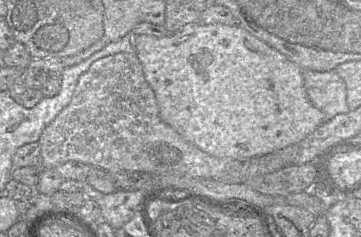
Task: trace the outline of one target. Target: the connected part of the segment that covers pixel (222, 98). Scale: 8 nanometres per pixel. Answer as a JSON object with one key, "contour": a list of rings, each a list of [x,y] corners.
{"contour":[[[200,22],[190,23],[166,37],[150,35],[133,36],[133,45],[137,57],[142,64],[145,79],[155,93],[161,120],[178,132],[186,141],[211,156],[222,159],[246,161],[254,157],[270,154],[300,142],[315,131],[321,124],[326,122],[326,115],[320,109],[316,108],[307,96],[304,87],[304,70],[296,63],[289,60],[284,54],[240,26],[202,24]]]}

